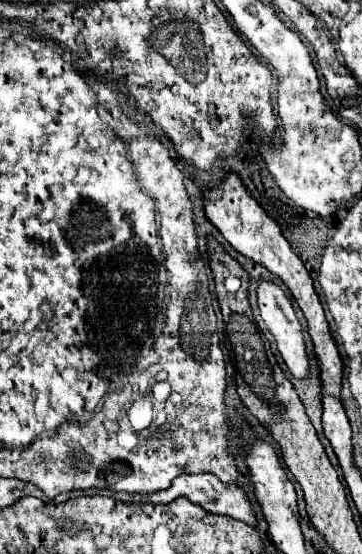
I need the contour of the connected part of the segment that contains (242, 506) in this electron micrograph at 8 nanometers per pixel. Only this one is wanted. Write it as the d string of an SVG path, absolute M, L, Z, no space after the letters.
M211 473L181 475L179 479L175 479L171 483L169 489L163 489L163 491L157 491L157 493L147 493L147 501L151 501L151 503L171 503L171 501L175 501L181 495L185 495L189 501L201 505L209 513L229 515L229 517L239 519L239 521L243 521L247 525L255 525L255 511L253 511L249 499L247 499L247 495L243 493L243 489L237 487L237 485L227 485L227 483L219 481L215 475L211 475Z

